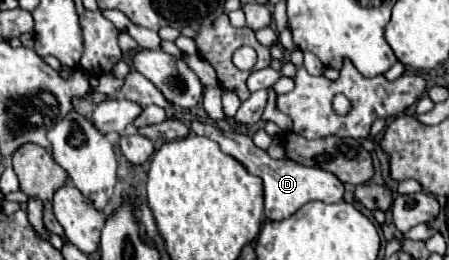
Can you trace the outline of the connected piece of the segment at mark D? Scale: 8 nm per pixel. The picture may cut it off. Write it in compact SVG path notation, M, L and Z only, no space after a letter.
M192 120L190 124L192 132L198 134L198 136L208 136L212 140L216 140L222 150L230 156L234 156L236 160L240 160L252 174L260 176L263 182L264 192L264 212L266 212L266 218L270 220L284 220L288 216L292 216L298 208L302 208L306 202L312 202L312 200L320 200L324 204L334 204L334 202L340 202L342 200L342 194L344 194L344 186L342 182L332 174L332 172L326 172L322 168L308 168L308 166L302 166L298 162L292 162L292 160L274 160L268 156L266 150L260 150L250 136L238 132L238 130L230 130L230 132L224 132L220 130L216 124L210 124L210 122L200 122L200 120Z

